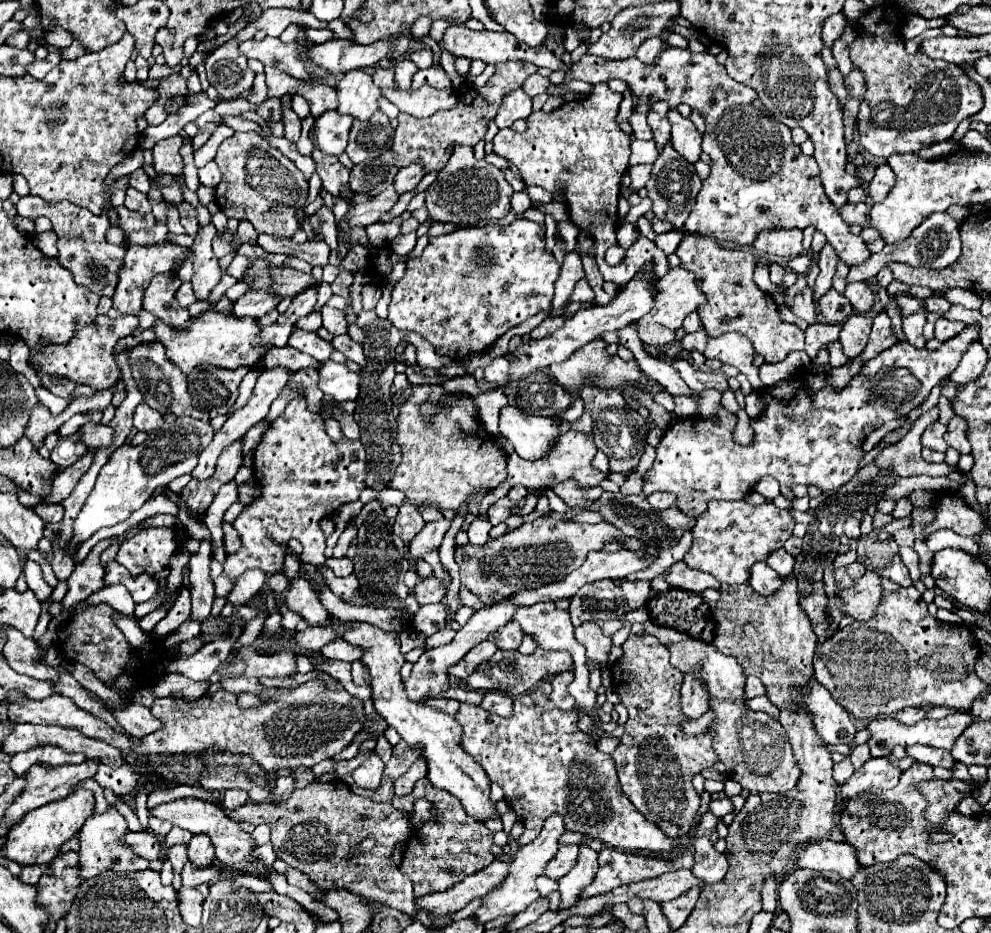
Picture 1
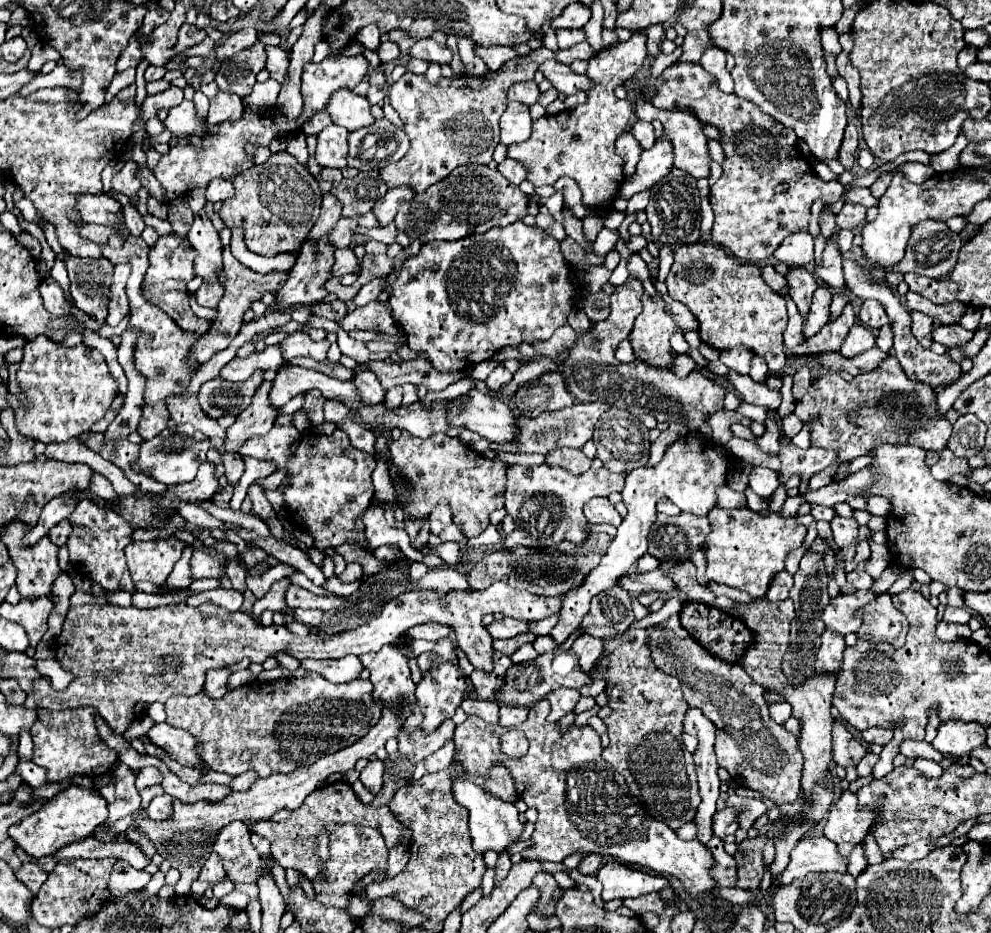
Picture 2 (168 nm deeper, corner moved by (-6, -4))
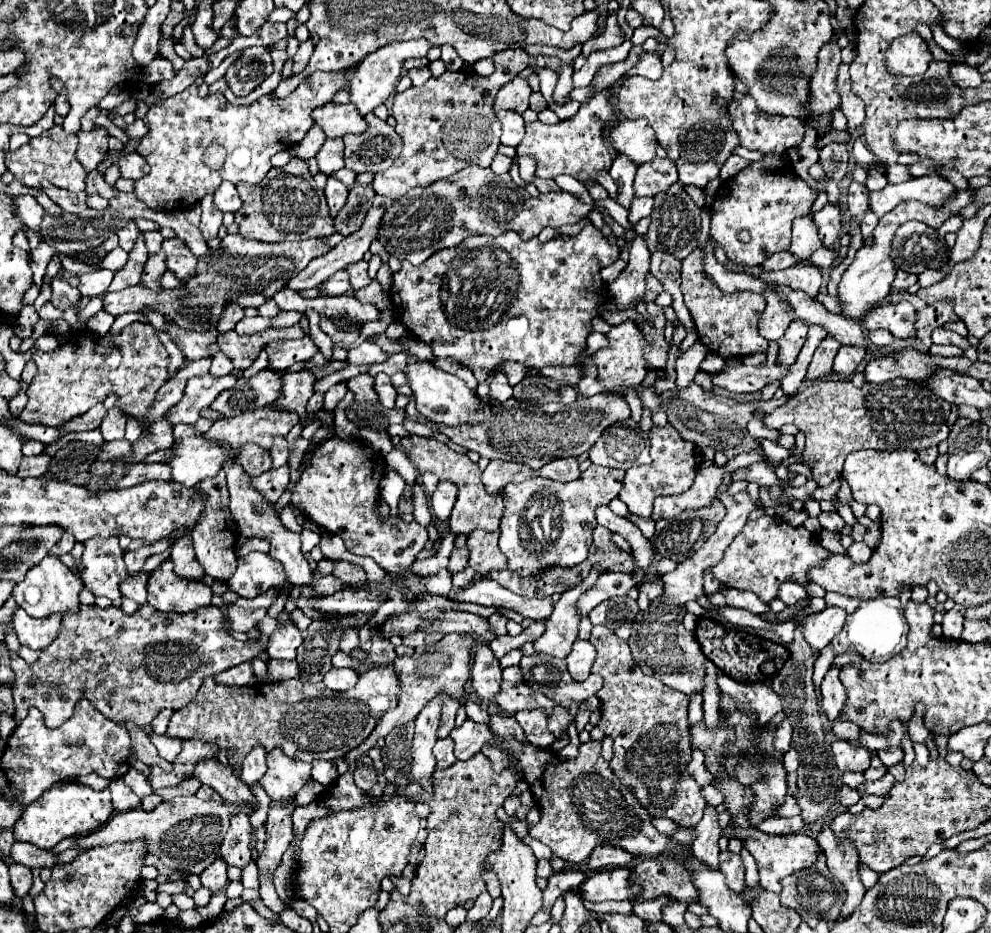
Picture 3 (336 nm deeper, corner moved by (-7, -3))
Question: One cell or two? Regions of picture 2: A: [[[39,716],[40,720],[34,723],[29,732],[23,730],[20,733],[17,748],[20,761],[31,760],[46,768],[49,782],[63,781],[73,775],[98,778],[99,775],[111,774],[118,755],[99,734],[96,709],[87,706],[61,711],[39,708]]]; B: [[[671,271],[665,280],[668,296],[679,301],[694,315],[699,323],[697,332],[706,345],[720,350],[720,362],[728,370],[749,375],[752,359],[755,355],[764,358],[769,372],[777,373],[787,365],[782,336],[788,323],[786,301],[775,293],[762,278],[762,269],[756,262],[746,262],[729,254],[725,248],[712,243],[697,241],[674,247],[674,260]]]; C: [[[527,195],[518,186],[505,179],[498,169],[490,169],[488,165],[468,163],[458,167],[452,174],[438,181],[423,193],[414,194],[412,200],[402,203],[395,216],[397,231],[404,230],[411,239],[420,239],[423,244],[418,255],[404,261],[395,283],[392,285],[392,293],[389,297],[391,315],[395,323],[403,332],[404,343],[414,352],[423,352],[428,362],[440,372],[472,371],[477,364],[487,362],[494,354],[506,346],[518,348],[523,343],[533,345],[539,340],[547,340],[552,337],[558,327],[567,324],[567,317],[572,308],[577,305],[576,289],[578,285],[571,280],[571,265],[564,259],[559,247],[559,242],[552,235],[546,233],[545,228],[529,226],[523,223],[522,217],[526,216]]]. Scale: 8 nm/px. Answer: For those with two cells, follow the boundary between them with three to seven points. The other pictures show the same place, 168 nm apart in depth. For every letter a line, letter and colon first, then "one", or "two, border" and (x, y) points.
A: two, border (29, 732), (32, 738), (31, 759)
B: two, border (720, 350), (742, 344), (755, 354)
C: two, border (520, 221), (457, 240), (437, 239), (423, 244)

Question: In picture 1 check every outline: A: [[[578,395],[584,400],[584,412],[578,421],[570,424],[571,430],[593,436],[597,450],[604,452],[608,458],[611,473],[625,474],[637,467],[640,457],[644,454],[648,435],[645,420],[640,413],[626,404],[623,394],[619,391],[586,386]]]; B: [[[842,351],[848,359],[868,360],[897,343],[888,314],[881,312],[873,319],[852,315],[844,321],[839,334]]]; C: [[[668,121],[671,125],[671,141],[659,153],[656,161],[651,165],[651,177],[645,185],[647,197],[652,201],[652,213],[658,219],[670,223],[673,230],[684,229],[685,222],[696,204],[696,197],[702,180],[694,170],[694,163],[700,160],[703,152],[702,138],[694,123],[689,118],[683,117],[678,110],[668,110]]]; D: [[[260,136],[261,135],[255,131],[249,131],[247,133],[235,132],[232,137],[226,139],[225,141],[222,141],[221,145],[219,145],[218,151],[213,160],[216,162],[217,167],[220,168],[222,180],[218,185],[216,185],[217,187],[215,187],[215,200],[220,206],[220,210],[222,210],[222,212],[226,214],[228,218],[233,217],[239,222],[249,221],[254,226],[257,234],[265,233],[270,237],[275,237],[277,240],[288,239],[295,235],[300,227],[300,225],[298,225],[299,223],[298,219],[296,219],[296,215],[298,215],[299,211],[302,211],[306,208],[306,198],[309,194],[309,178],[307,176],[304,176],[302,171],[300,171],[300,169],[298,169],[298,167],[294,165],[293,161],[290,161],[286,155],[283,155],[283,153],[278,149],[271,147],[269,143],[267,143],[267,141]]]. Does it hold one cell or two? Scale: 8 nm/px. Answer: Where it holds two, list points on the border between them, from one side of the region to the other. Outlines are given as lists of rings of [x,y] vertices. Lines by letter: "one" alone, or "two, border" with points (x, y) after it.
A: two, border (584, 410), (591, 414), (592, 434)
B: two, border (873, 319), (865, 347), (858, 355), (859, 357)
C: two, border (670, 142), (671, 146), (682, 157), (693, 163)
D: one

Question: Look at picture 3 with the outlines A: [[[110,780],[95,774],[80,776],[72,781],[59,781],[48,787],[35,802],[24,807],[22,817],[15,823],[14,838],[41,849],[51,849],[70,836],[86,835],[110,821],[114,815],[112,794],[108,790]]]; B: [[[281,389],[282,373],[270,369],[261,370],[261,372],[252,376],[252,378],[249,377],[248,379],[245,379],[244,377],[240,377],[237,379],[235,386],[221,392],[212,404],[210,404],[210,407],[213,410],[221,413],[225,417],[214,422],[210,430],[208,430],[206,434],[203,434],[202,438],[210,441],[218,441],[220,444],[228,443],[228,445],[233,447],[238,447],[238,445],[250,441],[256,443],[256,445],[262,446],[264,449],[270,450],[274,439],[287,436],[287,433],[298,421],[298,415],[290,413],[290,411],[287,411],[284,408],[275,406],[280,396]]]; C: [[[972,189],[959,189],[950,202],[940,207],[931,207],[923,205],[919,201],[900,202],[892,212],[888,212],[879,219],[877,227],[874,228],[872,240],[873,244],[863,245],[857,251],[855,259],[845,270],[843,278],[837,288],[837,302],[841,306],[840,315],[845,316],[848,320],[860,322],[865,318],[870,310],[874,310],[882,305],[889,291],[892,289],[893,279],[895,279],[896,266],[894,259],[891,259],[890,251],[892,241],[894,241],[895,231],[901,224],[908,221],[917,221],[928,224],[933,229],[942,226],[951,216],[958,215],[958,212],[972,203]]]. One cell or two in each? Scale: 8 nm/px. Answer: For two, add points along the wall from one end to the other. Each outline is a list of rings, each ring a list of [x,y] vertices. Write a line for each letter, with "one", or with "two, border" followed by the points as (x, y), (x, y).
A: two, border (75, 780), (98, 791), (105, 787), (107, 788)
B: two, border (274, 405), (260, 405), (236, 415), (225, 417)
C: one

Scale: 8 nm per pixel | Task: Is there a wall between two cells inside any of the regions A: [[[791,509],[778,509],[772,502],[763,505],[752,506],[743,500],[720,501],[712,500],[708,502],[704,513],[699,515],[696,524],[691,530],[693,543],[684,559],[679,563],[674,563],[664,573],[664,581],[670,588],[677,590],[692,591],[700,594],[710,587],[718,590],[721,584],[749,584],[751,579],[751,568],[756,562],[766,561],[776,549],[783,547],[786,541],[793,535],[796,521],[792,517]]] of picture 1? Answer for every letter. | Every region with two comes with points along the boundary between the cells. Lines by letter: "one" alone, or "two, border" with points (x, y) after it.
A: two, border (683, 559), (685, 564), (711, 575), (720, 584)

